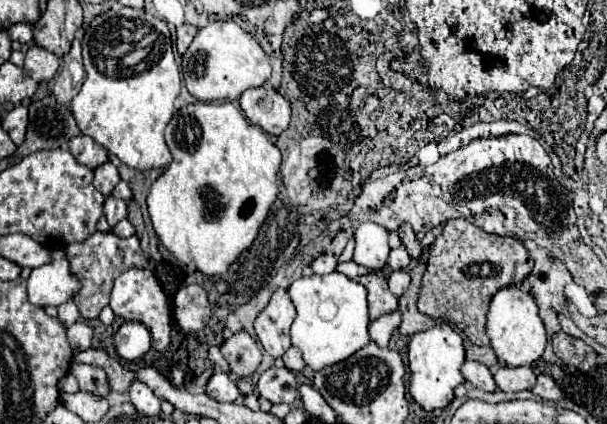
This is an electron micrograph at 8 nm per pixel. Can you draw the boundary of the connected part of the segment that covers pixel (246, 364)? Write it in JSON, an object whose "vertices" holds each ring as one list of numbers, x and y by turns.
{"vertices":[[240,330,236,332,232,338,228,338,222,346,222,354,228,360,230,370,240,376,240,378,250,378,254,374,254,370,260,366,262,362,262,350,256,344,256,340]]}

